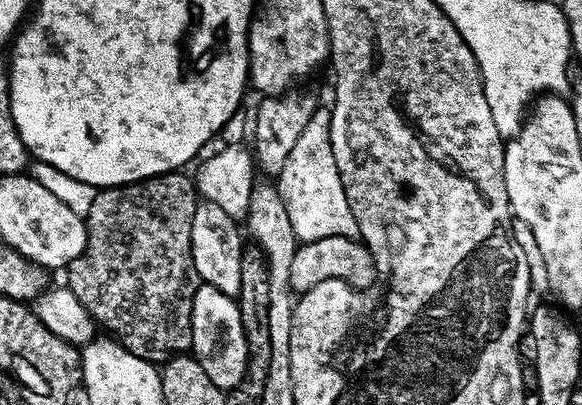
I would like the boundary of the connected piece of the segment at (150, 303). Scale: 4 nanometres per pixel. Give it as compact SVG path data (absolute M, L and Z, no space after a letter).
M175 171L161 173L159 177L148 177L144 181L133 181L130 185L111 185L98 189L96 199L92 199L92 207L84 218L86 222L86 246L84 251L65 270L65 284L76 295L76 299L91 318L99 326L107 329L107 334L113 335L119 345L123 345L132 355L151 363L165 363L172 357L185 354L192 346L192 303L200 284L196 271L196 263L192 259L192 219L196 215L196 207L200 204L200 194L195 182L185 177L185 172Z

